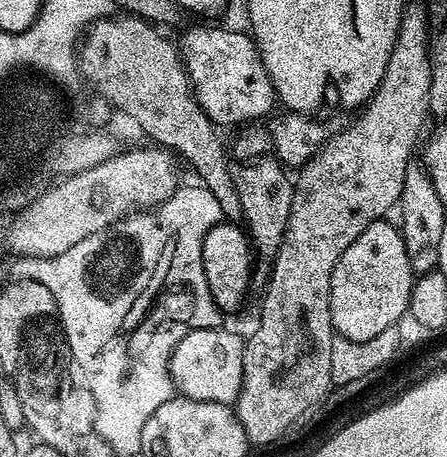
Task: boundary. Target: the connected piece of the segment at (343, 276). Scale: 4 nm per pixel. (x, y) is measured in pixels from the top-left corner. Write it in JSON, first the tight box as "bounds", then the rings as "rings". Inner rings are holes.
{"bounds":[331,219,415,341],"rings":[[[385,219],[373,222],[344,250],[331,275],[331,317],[336,334],[340,338],[367,341],[384,329],[396,326],[408,312],[414,282],[415,276],[400,230]]]}

